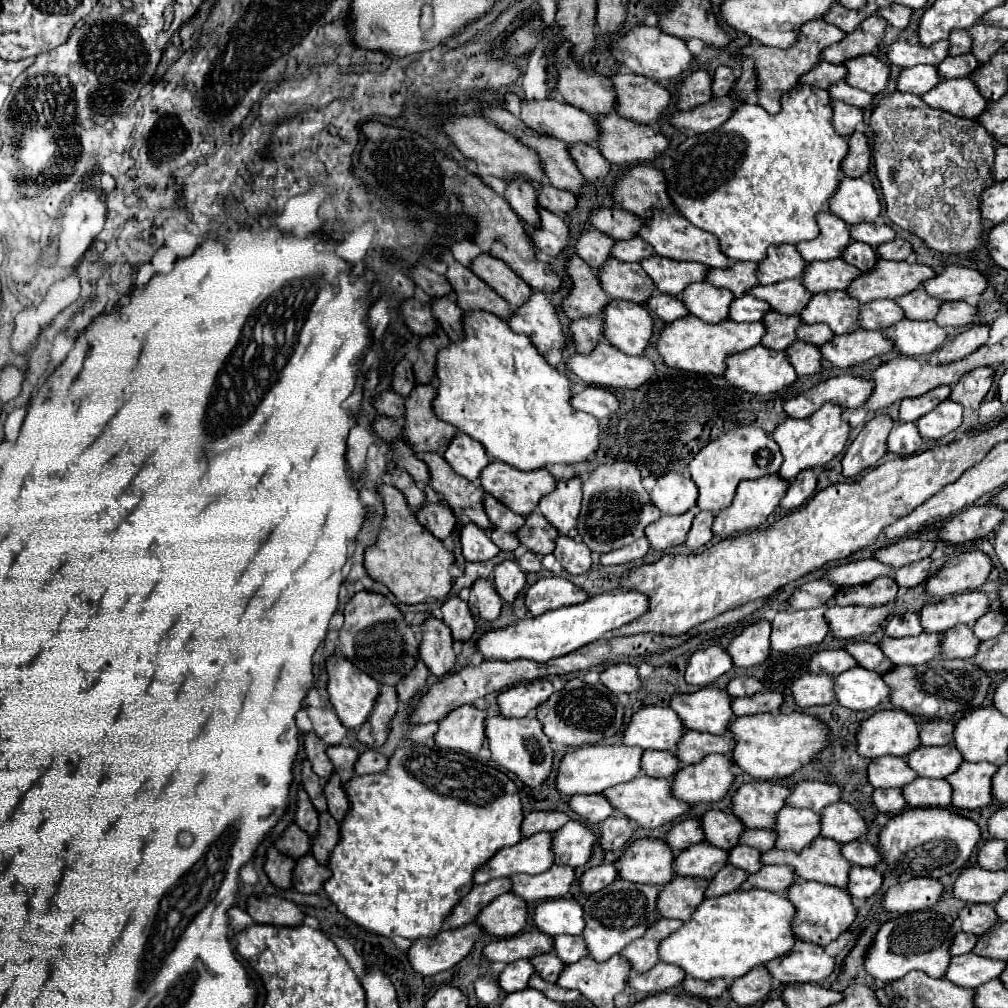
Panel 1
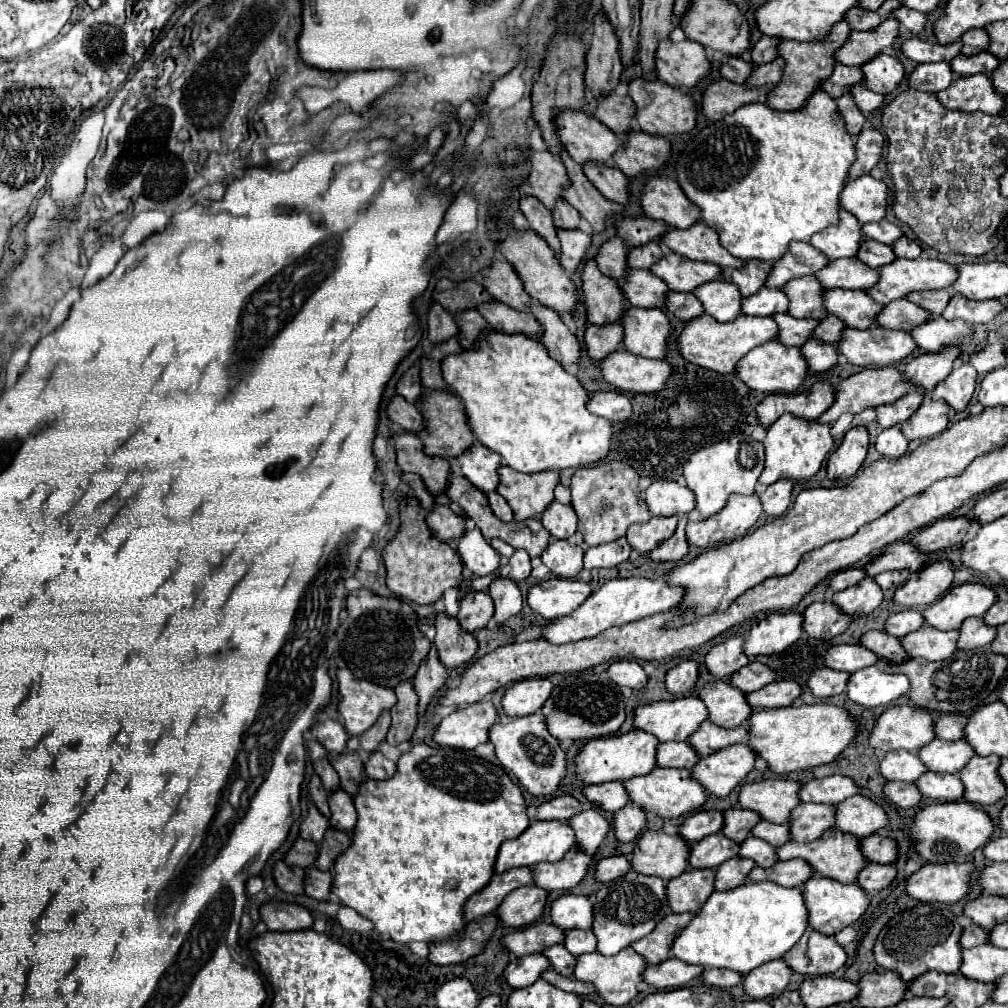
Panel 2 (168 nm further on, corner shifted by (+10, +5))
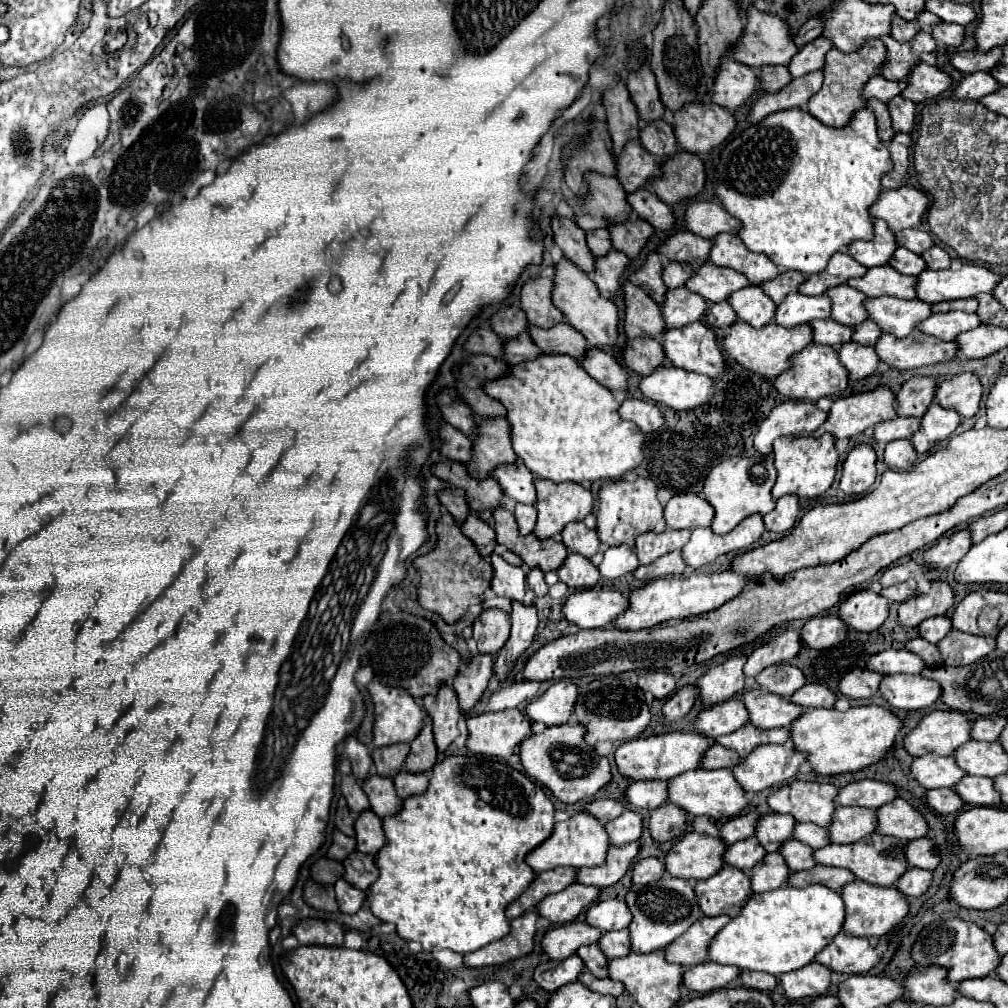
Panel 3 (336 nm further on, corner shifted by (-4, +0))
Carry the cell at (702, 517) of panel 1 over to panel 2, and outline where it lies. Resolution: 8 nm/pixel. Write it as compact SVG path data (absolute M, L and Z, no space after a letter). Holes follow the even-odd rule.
M683 516L679 520L679 526L677 526L673 538L665 540L661 546L651 550L647 554L647 558L653 560L653 562L679 562L689 550L687 540L685 540L685 524L687 524L687 516Z

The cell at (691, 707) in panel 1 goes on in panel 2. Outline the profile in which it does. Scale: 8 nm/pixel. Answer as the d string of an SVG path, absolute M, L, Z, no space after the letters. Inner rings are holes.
M725 680L705 684L699 696L709 708L709 720L723 728L741 726L749 720L749 714L755 712L755 708L745 702L745 692Z

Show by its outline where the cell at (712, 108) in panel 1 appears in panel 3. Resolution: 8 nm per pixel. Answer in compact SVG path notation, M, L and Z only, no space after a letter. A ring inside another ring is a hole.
M817 37L809 45L801 47L789 63L791 77L795 79L795 77L803 77L805 73L819 71L823 67L823 53L827 53L831 47L833 47L833 43L823 39L823 37Z

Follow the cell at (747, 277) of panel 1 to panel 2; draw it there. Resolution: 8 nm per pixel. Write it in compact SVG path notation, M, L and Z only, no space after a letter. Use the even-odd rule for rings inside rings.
M749 260L745 264L745 268L741 268L741 270L737 270L737 268L723 270L723 280L737 284L741 294L747 298L747 296L753 296L765 284L771 268L773 268L771 262Z

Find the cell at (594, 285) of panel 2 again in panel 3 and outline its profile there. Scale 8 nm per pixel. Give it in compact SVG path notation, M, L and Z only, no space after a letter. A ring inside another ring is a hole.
M623 281L625 321L623 329L629 339L633 337L659 337L665 329L659 305L637 285Z

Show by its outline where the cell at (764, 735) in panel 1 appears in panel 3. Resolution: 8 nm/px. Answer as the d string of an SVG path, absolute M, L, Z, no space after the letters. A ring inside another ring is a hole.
M849 707L847 711L837 709L805 709L789 729L795 751L807 755L807 763L817 775L855 773L883 759L895 741L901 721L885 707Z

